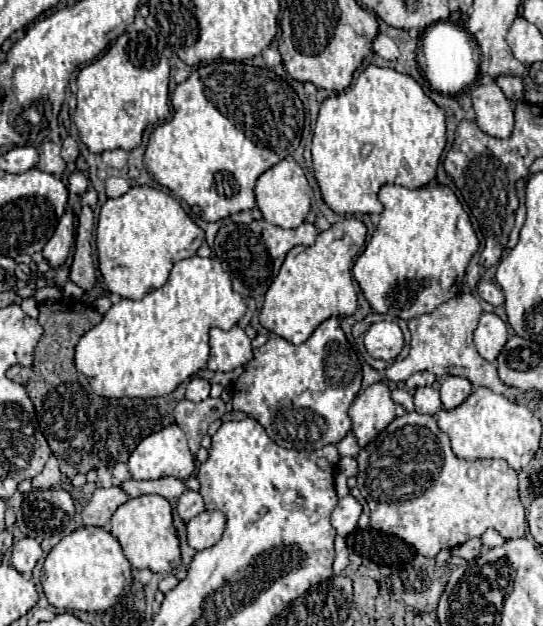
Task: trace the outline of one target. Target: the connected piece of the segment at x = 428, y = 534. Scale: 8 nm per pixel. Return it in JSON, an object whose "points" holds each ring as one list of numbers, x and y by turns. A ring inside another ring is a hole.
{"points":[[429,415,395,417,389,427,357,455,357,487,371,509,371,527,397,535,413,545,419,555,437,557,443,549,453,549,471,537,481,537,485,529,497,529,505,539,525,535,525,511,517,495,517,473,501,459,459,459,449,445,447,435]]}

